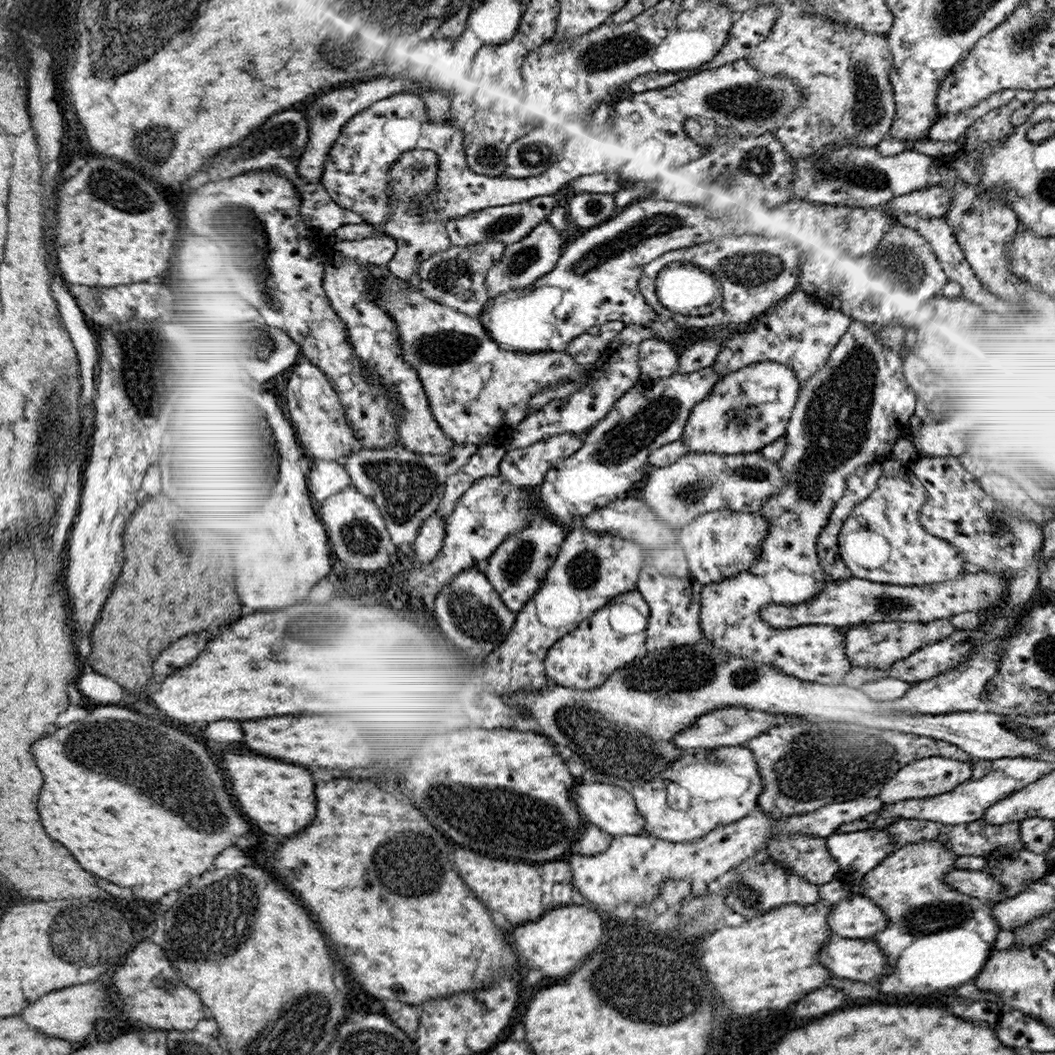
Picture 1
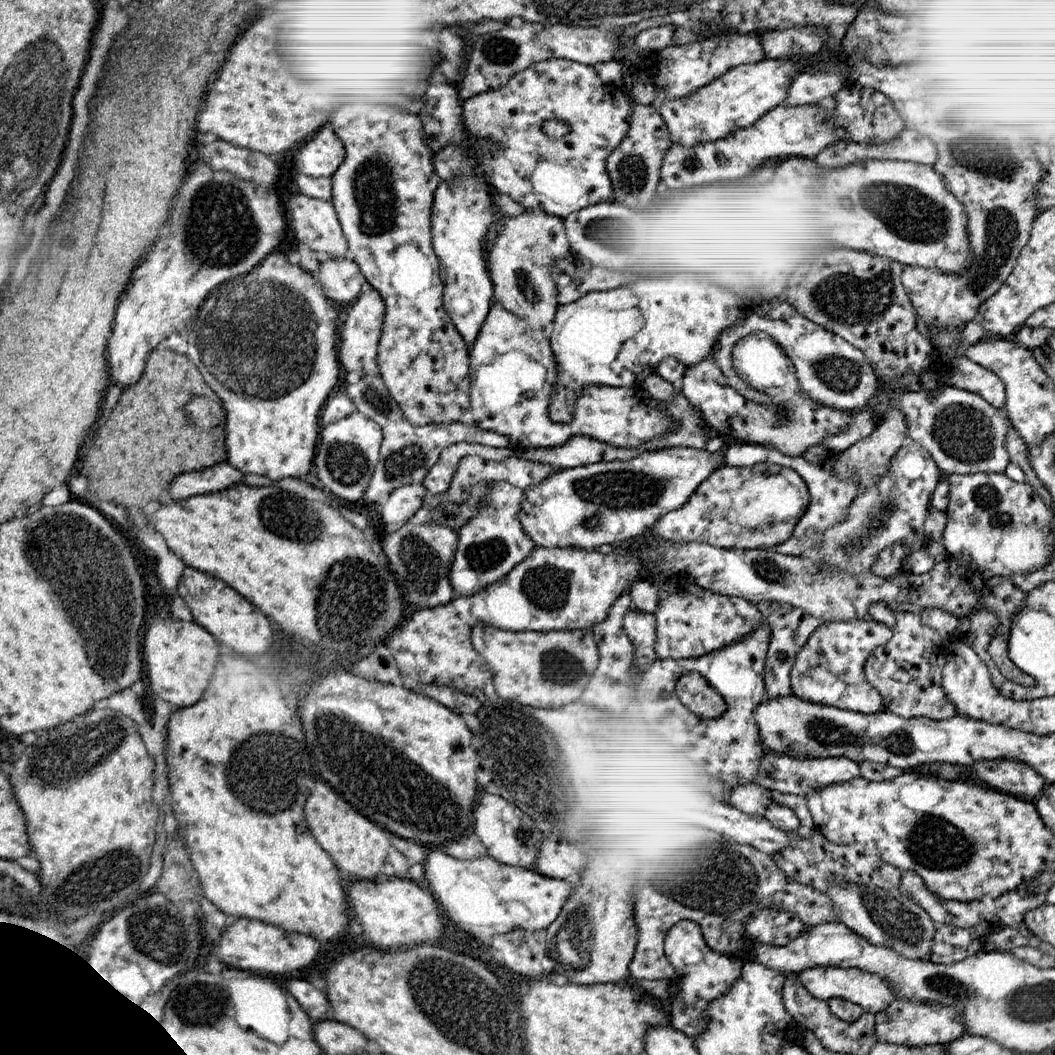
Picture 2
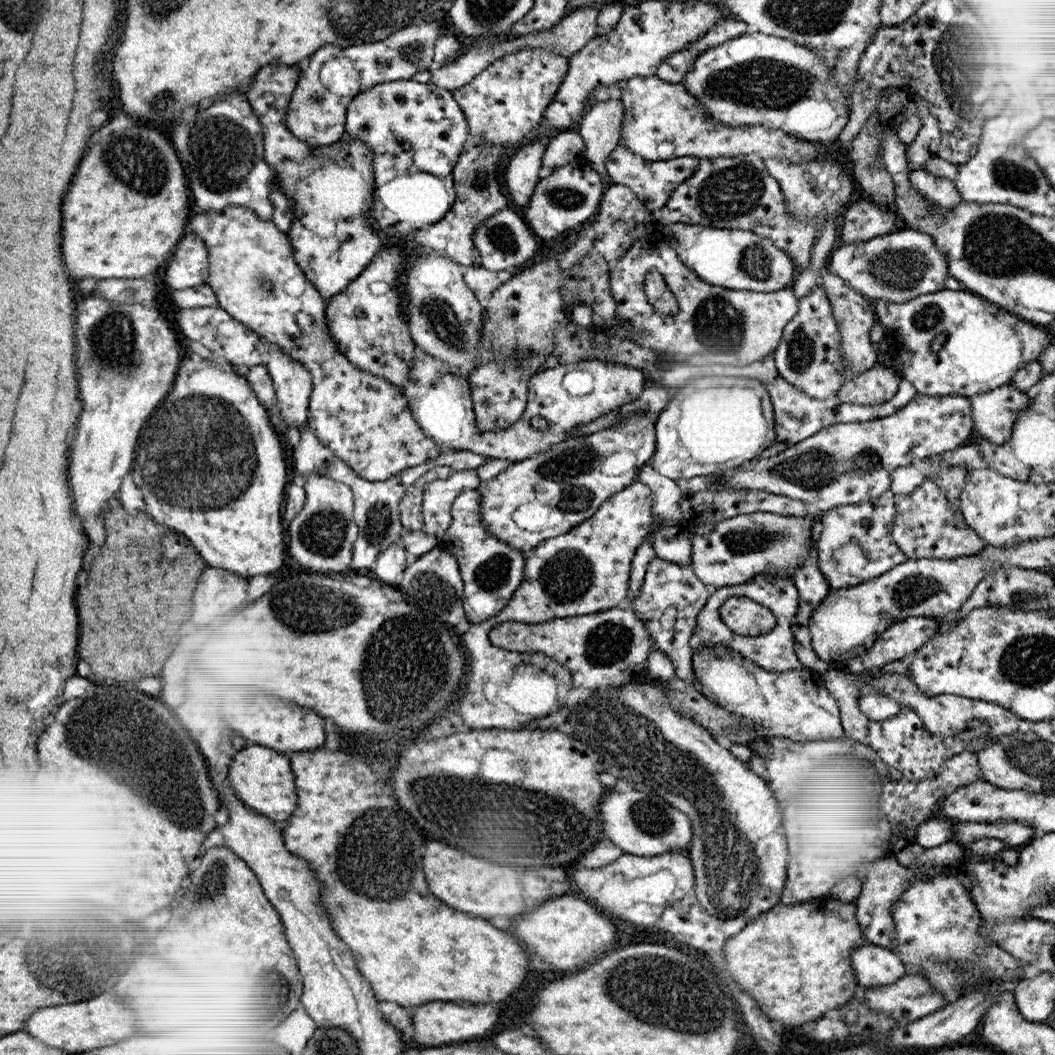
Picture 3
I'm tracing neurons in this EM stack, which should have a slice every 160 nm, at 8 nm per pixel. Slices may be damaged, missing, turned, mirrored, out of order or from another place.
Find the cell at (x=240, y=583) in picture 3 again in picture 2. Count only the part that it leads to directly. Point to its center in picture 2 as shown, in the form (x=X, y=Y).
(x=224, y=474)

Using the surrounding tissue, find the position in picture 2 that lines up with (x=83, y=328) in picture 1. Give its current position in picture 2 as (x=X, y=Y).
(x=176, y=181)

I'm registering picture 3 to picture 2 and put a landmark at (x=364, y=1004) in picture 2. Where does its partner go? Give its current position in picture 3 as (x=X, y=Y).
(x=562, y=1030)

